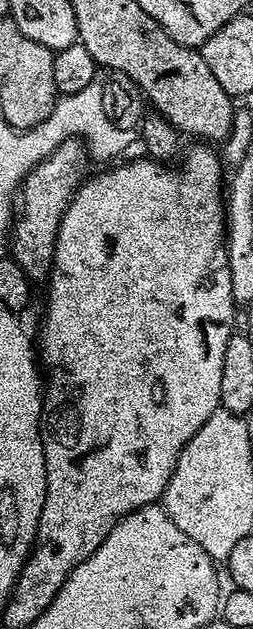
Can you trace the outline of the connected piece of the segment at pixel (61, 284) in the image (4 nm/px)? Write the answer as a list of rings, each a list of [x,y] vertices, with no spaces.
[[[210,147],[192,148],[187,153],[186,160],[182,163],[182,171],[173,171],[170,167],[161,167],[158,164],[161,162],[155,161],[153,158],[143,158],[134,159],[131,163],[122,163],[119,167],[110,167],[107,171],[100,172],[99,175],[92,176],[93,174],[91,174],[83,182],[82,186],[74,192],[73,197],[70,199],[70,204],[66,206],[66,211],[62,215],[54,241],[54,262],[50,264],[50,274],[48,276],[50,292],[46,295],[46,316],[42,319],[42,351],[40,347],[40,367],[44,372],[45,382],[48,384],[42,396],[42,448],[44,449],[44,465],[46,466],[46,500],[44,501],[42,516],[38,522],[38,537],[34,540],[30,558],[26,560],[26,564],[22,567],[22,574],[18,576],[17,585],[20,595],[22,591],[24,598],[35,599],[39,603],[38,605],[45,604],[56,597],[56,593],[62,587],[64,569],[76,567],[88,557],[92,557],[92,553],[96,553],[96,549],[102,544],[104,537],[108,537],[110,530],[123,517],[131,515],[136,509],[147,507],[148,504],[158,503],[161,500],[162,495],[166,492],[168,481],[176,469],[176,461],[180,457],[184,445],[188,445],[188,441],[192,441],[192,437],[196,437],[200,425],[204,425],[204,421],[208,421],[208,417],[212,417],[212,413],[219,410],[220,407],[220,373],[224,373],[224,351],[228,349],[228,341],[235,330],[234,308],[236,308],[233,295],[232,273],[229,269],[229,257],[227,255],[227,240],[224,238],[227,234],[227,221],[224,210],[224,177],[222,181],[222,171],[224,171],[223,160],[220,158],[219,152],[217,150],[213,151]]]

